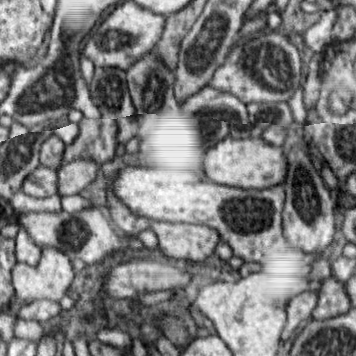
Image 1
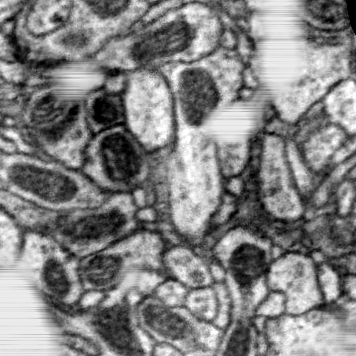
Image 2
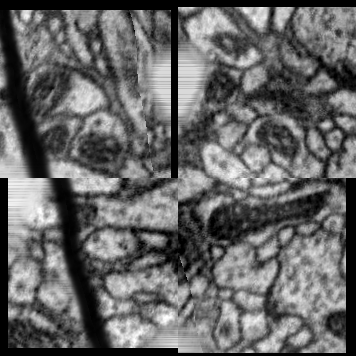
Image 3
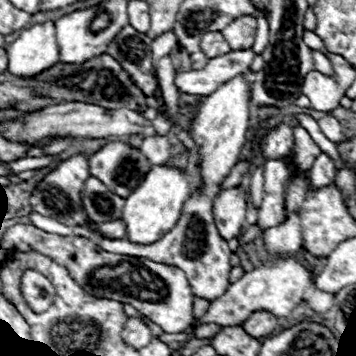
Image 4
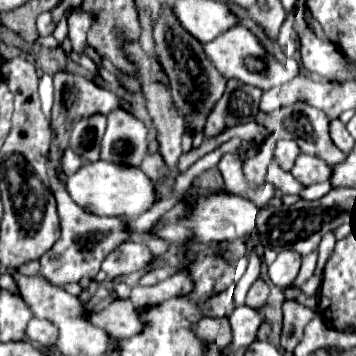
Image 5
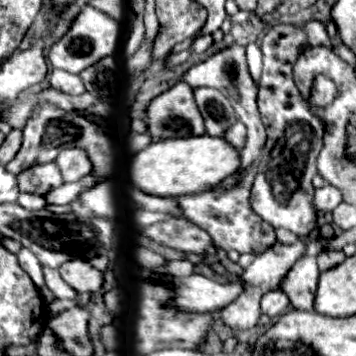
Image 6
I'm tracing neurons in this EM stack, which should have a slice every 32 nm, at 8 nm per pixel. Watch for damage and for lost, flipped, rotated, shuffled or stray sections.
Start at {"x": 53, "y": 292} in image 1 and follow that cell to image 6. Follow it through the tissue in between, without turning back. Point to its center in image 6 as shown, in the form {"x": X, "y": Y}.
{"x": 84, "y": 278}

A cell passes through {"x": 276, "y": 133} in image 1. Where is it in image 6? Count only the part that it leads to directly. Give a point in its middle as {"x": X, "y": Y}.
{"x": 235, "y": 136}

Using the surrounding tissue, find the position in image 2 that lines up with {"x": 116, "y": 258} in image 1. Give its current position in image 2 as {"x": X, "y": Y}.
{"x": 264, "y": 215}

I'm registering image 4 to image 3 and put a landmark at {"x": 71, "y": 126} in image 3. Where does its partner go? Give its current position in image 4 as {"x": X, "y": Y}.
{"x": 98, "y": 188}

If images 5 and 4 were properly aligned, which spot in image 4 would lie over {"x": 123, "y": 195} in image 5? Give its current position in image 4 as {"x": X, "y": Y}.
{"x": 167, "y": 192}

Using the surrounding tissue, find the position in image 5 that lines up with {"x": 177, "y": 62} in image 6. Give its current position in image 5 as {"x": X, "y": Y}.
{"x": 119, "y": 85}

